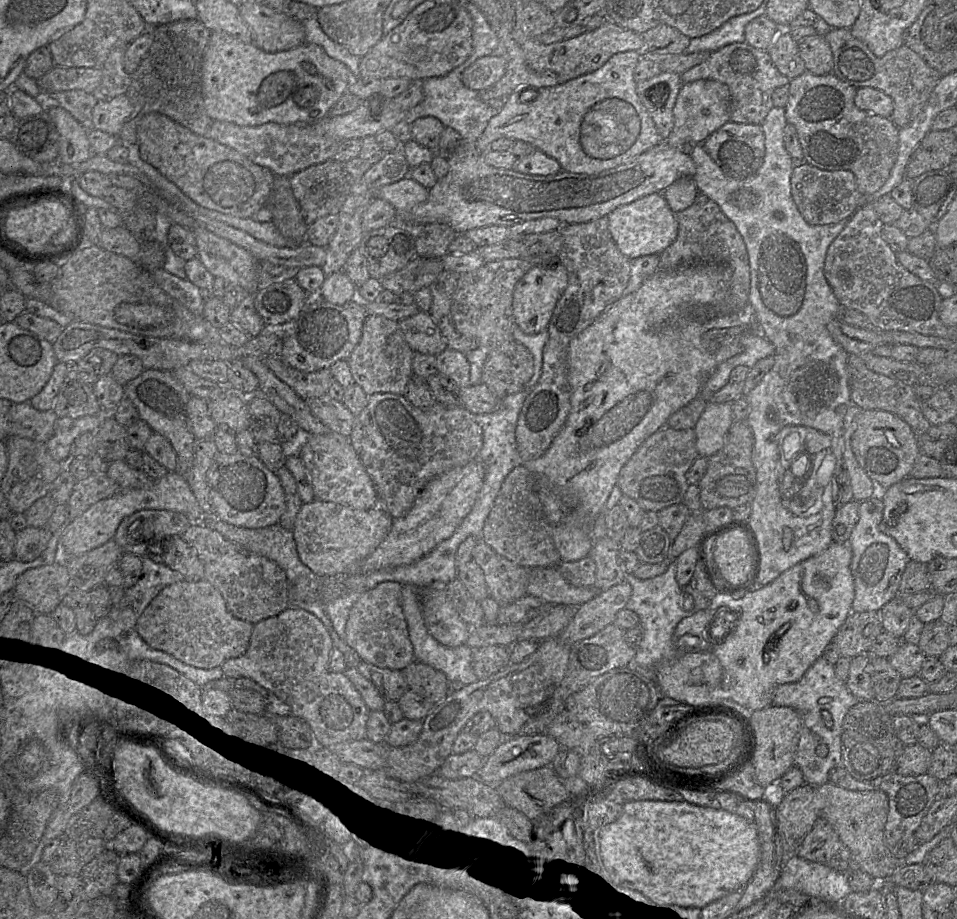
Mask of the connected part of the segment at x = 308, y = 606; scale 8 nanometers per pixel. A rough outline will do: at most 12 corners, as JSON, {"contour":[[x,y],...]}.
{"contour":[[322,603],[256,623],[221,665],[304,719],[318,744],[366,738],[371,712],[330,668]]}

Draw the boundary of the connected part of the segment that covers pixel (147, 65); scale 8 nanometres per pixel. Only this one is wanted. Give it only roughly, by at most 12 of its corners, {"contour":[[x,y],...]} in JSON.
{"contour":[[198,18],[151,29],[131,74],[133,112],[118,136],[166,115],[210,138],[202,67],[211,30]]}

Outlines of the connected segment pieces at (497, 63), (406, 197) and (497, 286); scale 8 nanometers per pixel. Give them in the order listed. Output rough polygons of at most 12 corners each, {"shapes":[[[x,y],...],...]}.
{"shapes":[[[504,52],[478,58],[463,73],[464,85],[481,91],[506,72]],[[411,177],[382,187],[378,197],[408,215],[429,189]],[[523,258],[460,273],[452,318],[489,349],[482,383],[523,391],[531,352],[513,336]]]}

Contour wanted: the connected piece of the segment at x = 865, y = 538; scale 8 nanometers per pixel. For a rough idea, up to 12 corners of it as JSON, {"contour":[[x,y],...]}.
{"contour":[[882,499],[859,502],[848,540],[852,612],[897,598],[910,561],[879,529]]}

